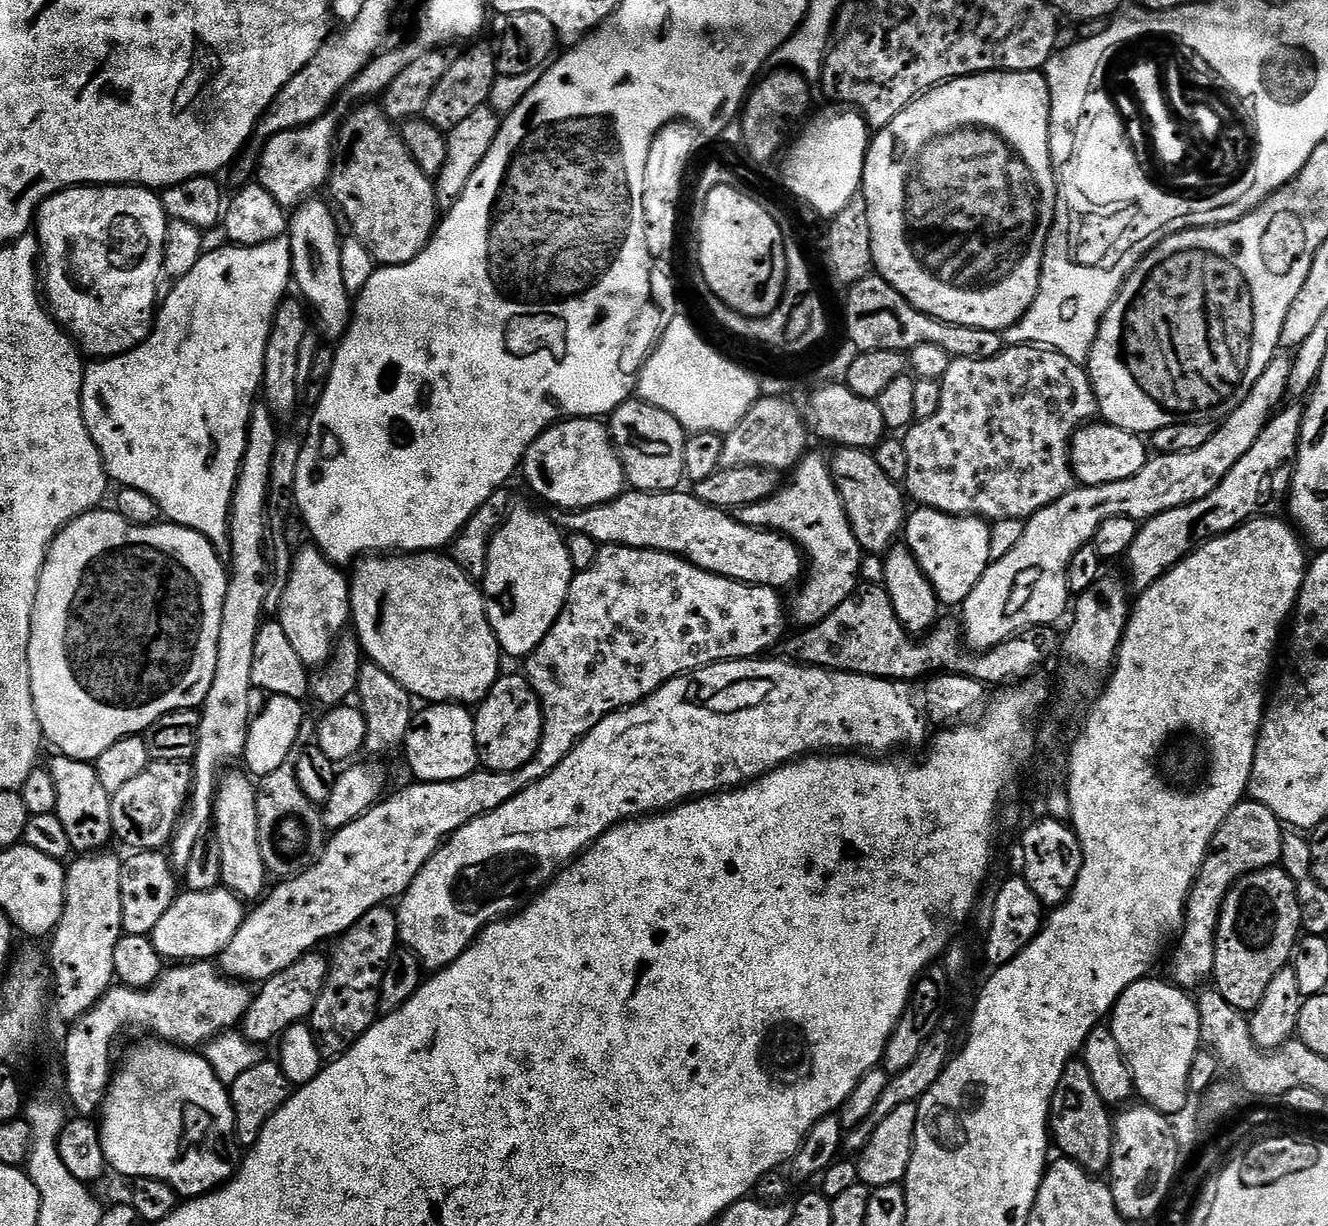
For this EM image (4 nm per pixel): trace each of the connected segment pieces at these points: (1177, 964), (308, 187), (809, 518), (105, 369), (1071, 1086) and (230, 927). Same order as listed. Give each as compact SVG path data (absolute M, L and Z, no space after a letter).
M1251 798L1245 799L1229 814L1226 822L1222 822L1218 834L1214 834L1212 839L1212 847L1208 857L1204 859L1204 865L1201 866L1199 874L1196 875L1196 880L1192 883L1192 892L1188 895L1188 910L1184 915L1184 927L1179 933L1178 943L1171 949L1171 952L1173 952L1170 980L1176 987L1185 990L1193 990L1192 988L1196 987L1196 989L1199 989L1204 986L1199 986L1199 984L1204 984L1207 980L1209 983L1213 979L1216 927L1220 921L1220 907L1224 904L1226 894L1246 873L1257 872L1281 863L1280 851L1282 850L1284 832L1285 829L1281 825L1280 819L1269 808Z
M330 110L322 118L301 128L272 136L263 145L264 153L258 156L258 182L286 210L295 210L317 195L320 187L327 185L332 171L332 157L336 133L342 123L341 113Z
M815 450L809 451L794 475L796 477L789 488L781 487L770 498L739 509L738 519L751 528L783 532L800 547L810 571L796 596L796 620L800 626L811 626L821 624L829 614L838 610L838 606L842 606L842 602L846 602L846 598L856 593L861 583L862 549L854 538L844 503L832 481L829 457Z
M282 235L277 240L271 240L262 246L254 246L253 248L223 247L217 252L205 251L198 266L194 266L194 270L190 270L190 274L186 274L181 280L173 283L172 293L163 297L162 303L159 305L152 333L139 346L130 349L129 352L123 352L121 356L100 358L89 363L84 369L84 381L82 382L84 425L90 438L94 438L94 446L98 446L98 450L102 454L104 471L107 472L109 481L116 483L117 480L117 485L142 490L142 494L150 494L150 498L154 498L154 502L158 502L165 521L181 524L184 528L194 530L217 546L223 545L226 540L228 517L232 510L232 492L236 488L236 479L240 473L248 441L248 423L264 382L266 342L270 338L272 319L278 306L289 295L288 284L290 288L293 283L292 251L287 235Z
M1074 1058L1062 1070L1062 1078L1058 1078L1058 1090L1054 1090L1052 1099L1052 1110L1050 1113L1050 1136L1060 1147L1059 1155L1061 1157L1074 1161L1082 1170L1086 1170L1091 1175L1100 1178L1107 1173L1110 1162L1112 1161L1112 1126L1114 1116L1109 1105L1104 1103L1102 1094L1094 1087L1094 1082L1090 1079L1090 1070L1086 1070L1083 1059Z
M219 886L205 892L184 890L166 910L166 915L154 926L150 937L154 950L168 962L215 961L230 946L230 938L238 934L246 908L229 888Z

